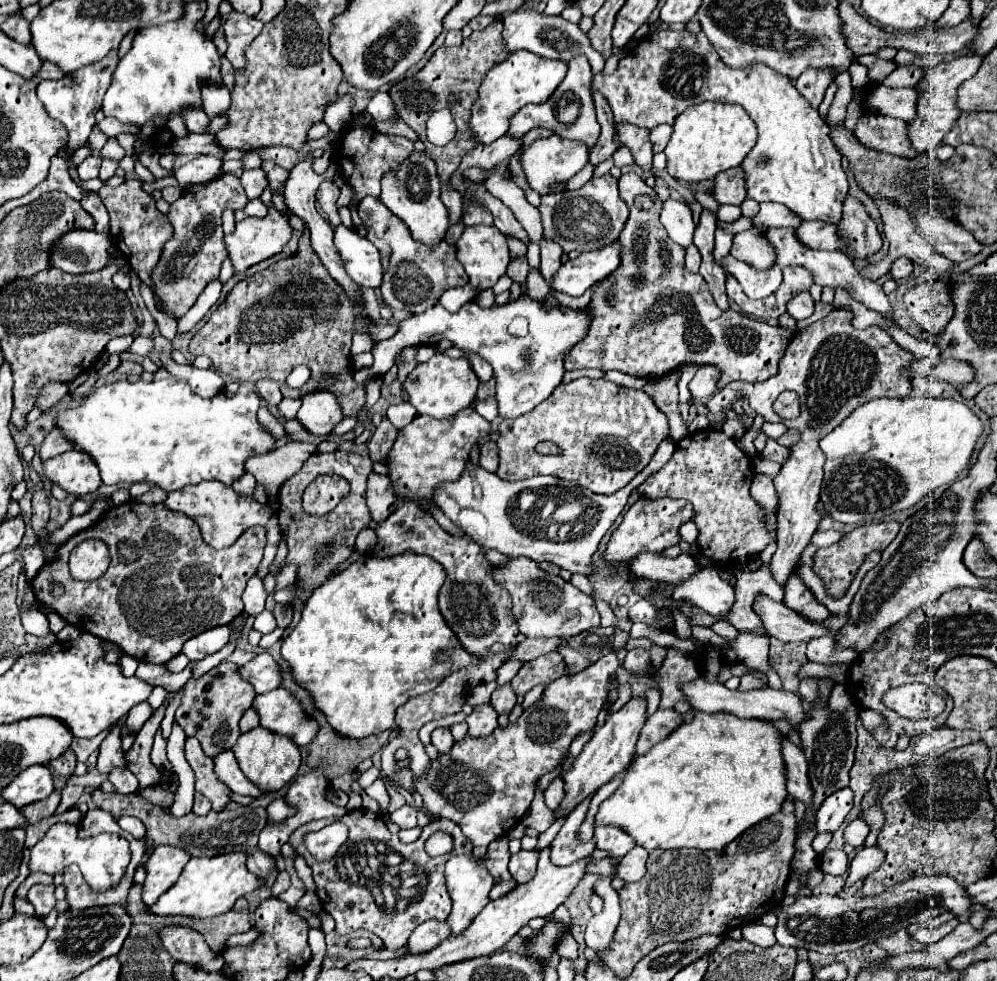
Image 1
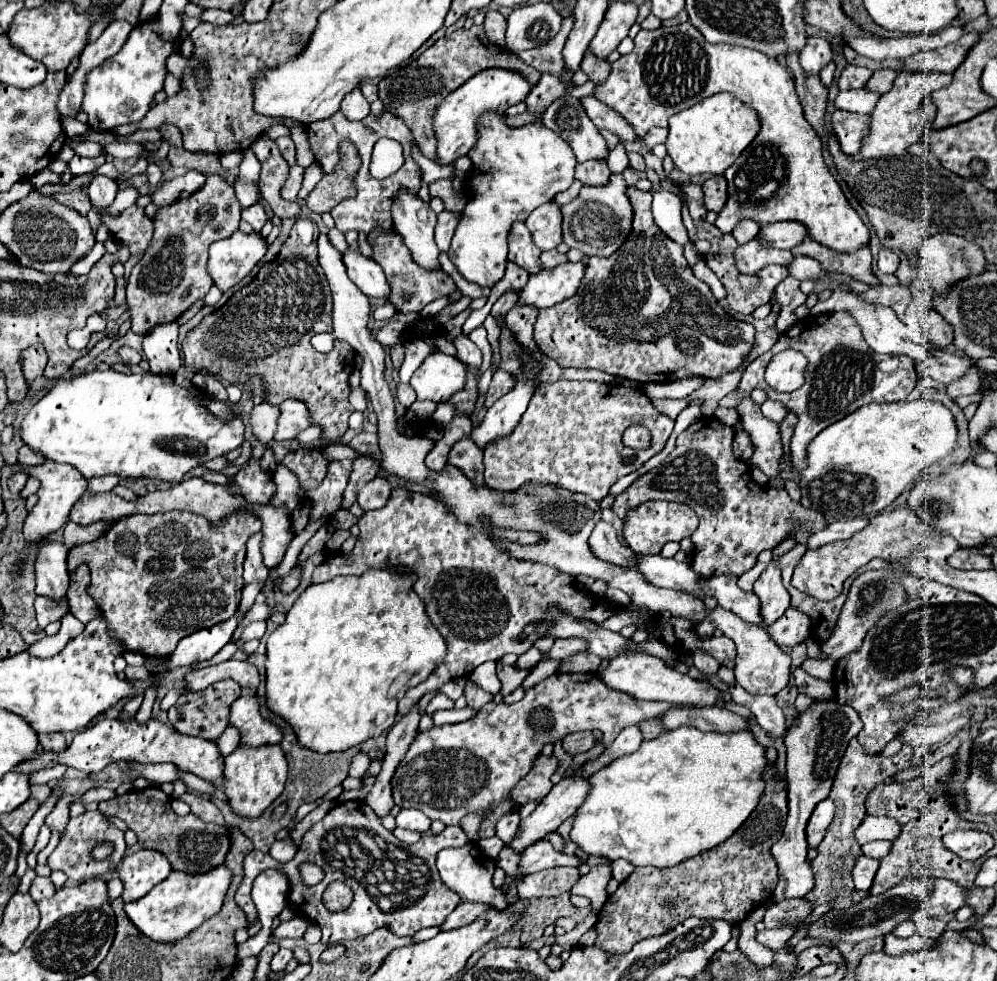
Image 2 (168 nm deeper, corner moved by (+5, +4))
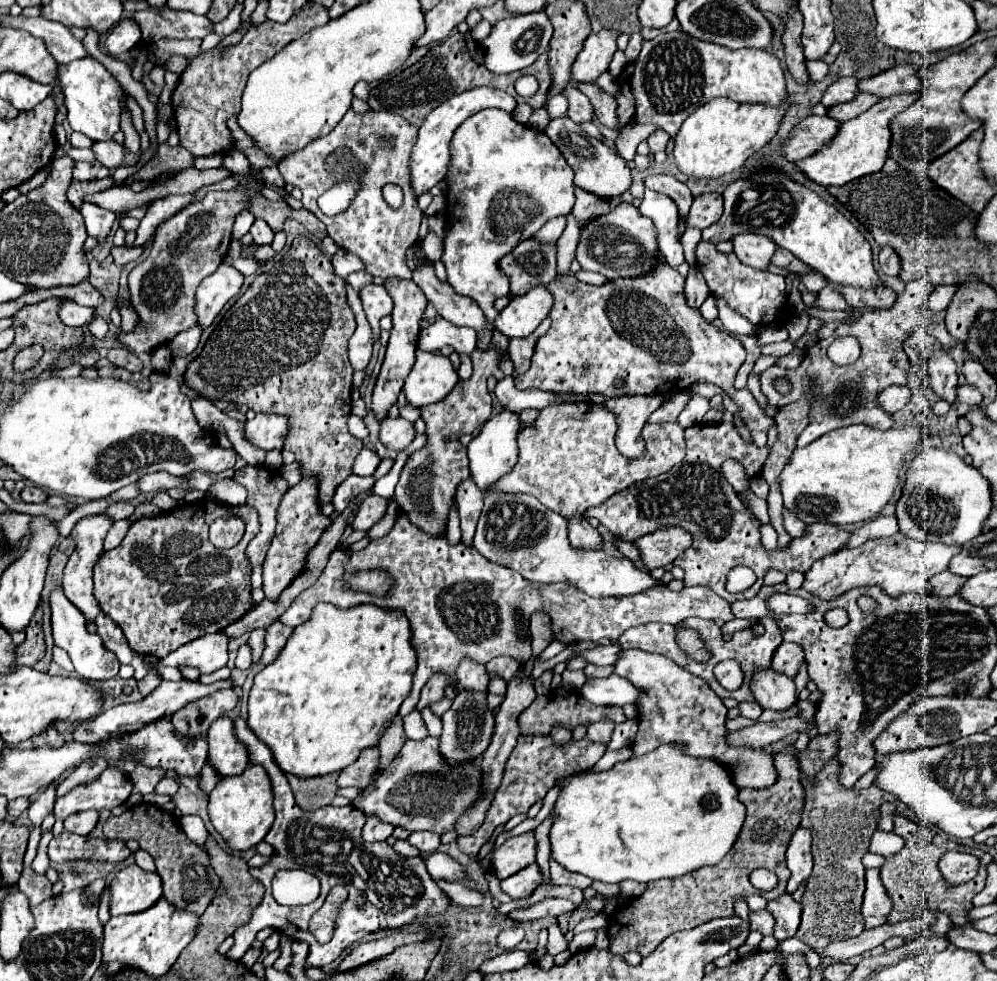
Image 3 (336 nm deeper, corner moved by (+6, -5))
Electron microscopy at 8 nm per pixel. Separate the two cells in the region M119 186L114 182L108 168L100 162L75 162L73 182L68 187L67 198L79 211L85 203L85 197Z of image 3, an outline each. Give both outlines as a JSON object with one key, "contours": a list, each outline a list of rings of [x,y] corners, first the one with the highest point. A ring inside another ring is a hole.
{"contours":[[[[75,162],[73,168],[73,180],[77,181],[92,181],[101,178],[107,178],[110,174],[108,168],[100,164],[100,162]]],[[[108,175],[107,178],[92,181],[73,180],[70,183],[70,187],[68,187],[67,198],[72,203],[72,206],[75,206],[79,211],[82,204],[85,203],[85,197],[116,186],[119,185],[114,182],[112,175]]]]}

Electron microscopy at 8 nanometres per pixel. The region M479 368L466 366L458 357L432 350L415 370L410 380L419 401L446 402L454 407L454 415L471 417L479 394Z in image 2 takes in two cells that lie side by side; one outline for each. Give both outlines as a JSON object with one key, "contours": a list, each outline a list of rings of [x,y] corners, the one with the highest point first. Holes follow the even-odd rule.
{"contours":[[[[432,350],[413,373],[410,385],[417,394],[417,400],[438,404],[463,390],[466,377],[467,366],[458,357]]],[[[467,366],[466,383],[463,390],[455,392],[449,397],[446,403],[450,403],[454,407],[454,415],[465,415],[471,417],[475,411],[475,404],[479,394],[479,368]]]]}

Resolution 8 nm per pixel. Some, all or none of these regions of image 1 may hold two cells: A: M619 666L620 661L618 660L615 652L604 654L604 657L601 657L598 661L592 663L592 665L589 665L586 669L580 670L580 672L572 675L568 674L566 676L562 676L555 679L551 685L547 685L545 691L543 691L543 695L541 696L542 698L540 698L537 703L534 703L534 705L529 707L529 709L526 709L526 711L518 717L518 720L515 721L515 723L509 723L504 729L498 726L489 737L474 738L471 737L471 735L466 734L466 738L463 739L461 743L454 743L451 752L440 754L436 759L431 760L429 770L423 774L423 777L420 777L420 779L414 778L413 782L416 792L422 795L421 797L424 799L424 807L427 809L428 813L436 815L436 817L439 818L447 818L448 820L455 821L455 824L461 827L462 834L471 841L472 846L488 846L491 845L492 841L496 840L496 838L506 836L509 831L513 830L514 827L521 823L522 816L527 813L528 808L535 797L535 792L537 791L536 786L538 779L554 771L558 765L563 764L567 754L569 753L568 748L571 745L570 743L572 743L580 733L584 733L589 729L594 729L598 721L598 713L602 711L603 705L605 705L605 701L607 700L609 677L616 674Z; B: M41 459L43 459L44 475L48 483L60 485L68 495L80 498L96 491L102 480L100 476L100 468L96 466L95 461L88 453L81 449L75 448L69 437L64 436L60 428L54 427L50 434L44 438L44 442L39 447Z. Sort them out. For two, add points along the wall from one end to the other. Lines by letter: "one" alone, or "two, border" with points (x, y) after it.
A: one
B: two, border (74, 448), (59, 454), (44, 460)

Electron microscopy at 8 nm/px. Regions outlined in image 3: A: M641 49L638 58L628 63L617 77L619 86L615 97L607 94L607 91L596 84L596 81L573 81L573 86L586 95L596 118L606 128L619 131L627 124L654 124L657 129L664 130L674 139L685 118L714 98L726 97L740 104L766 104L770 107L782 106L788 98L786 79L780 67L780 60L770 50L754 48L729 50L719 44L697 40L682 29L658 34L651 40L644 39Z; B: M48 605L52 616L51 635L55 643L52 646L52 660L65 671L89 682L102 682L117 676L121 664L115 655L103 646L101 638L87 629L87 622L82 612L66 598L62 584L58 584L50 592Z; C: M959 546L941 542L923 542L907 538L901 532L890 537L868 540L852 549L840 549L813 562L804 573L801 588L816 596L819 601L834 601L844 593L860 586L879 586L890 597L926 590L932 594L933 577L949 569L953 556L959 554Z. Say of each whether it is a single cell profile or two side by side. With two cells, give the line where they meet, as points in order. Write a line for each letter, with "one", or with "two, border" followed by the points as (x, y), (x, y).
A: two, border (615, 97), (614, 100), (617, 105), (614, 113), (618, 128)
B: two, border (55, 644), (59, 645), (69, 656), (75, 673)
C: one

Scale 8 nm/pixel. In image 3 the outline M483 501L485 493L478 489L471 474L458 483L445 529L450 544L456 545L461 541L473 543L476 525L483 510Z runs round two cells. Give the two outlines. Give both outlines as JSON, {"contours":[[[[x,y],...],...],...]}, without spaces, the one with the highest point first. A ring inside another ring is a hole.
{"contours":[[[[471,474],[458,483],[455,502],[458,504],[457,510],[460,514],[460,528],[462,531],[461,540],[464,543],[473,543],[476,525],[483,510],[483,501],[485,501],[485,493],[478,489]]],[[[455,499],[453,500],[452,505],[449,508],[448,511],[448,517],[447,517],[447,525],[446,525],[446,531],[447,534],[446,537],[448,538],[448,542],[452,545],[459,544],[462,540],[462,531],[460,528],[460,517],[458,512],[458,504],[456,504]]]]}

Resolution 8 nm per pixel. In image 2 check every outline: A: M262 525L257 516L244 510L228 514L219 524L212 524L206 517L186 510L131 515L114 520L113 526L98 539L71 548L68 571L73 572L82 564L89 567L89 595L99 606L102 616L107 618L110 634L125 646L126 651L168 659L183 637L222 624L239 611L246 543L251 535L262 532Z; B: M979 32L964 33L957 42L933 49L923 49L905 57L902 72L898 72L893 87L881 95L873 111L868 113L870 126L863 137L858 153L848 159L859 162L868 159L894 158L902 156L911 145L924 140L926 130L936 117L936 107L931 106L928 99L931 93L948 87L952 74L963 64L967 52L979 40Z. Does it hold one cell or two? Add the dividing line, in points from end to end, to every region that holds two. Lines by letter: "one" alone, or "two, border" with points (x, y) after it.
A: one
B: two, border (902, 72), (936, 71), (952, 73)

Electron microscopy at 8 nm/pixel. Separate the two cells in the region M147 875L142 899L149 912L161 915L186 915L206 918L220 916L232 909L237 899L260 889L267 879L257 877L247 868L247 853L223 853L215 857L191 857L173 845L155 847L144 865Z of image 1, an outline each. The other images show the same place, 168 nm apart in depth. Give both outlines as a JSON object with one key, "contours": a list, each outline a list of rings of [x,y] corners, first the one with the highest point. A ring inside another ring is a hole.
{"contours":[[[[173,845],[155,847],[144,865],[147,875],[143,884],[142,899],[146,906],[153,905],[179,879],[191,855]]],[[[223,853],[215,857],[191,857],[182,874],[172,887],[163,893],[158,901],[148,906],[149,912],[161,915],[186,915],[206,918],[220,916],[232,909],[237,899],[260,889],[267,879],[257,877],[247,868],[247,853]]]]}

